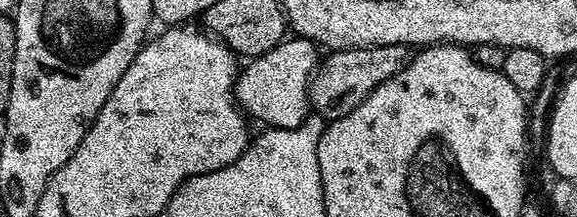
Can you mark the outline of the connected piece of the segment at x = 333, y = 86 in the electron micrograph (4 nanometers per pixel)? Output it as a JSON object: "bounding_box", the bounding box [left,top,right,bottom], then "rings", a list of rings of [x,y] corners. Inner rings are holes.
{"bounding_box":[310,44,412,122],"rings":[[[405,44],[392,46],[372,46],[371,48],[349,48],[339,52],[331,51],[330,56],[321,61],[318,71],[310,79],[310,106],[317,115],[329,122],[352,114],[376,86],[388,82],[411,59],[412,52]]]}

